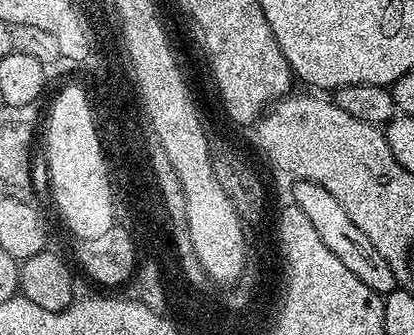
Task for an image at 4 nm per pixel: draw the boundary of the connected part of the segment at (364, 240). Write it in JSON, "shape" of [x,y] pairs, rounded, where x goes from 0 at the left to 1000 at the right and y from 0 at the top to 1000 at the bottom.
{"shape":[[[713,537],[708,552],[708,609],[720,612],[725,630],[734,630],[734,642],[744,642],[744,654],[754,666],[754,678],[763,678],[773,713],[783,713],[783,737],[792,737],[792,749],[802,749],[802,761],[812,761],[812,773],[821,773],[821,785],[831,785],[831,797],[841,797],[841,809],[850,809],[850,821],[860,821],[860,833],[889,845],[889,857],[899,857],[899,869],[925,881],[961,860],[957,821],[947,821],[947,797],[937,797],[928,761],[918,761],[918,749],[908,749],[908,737],[899,737],[889,701],[879,701],[879,690],[870,690],[870,678],[860,678],[860,666],[850,666],[850,654],[841,654],[841,630],[831,630],[831,618],[821,618],[821,606],[812,606],[812,594],[802,594],[802,582],[792,582],[792,570],[783,570],[783,558],[751,540],[725,537]]]}

